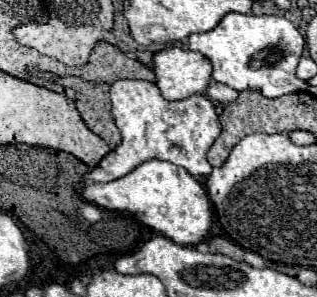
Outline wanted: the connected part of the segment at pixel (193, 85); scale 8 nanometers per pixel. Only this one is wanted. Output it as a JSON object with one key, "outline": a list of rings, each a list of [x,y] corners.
{"outline":[[[169,47],[155,55],[157,87],[167,101],[181,101],[189,95],[203,95],[211,83],[213,67],[205,55]]]}

